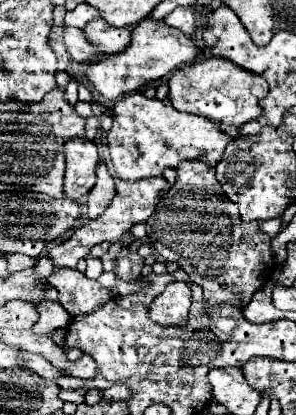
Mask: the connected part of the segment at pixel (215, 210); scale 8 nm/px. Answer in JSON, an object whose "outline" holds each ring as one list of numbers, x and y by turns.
{"outline":[[184,161,176,167,176,173,178,177,168,195,158,201,152,219,146,221,152,251,164,261,176,261,190,281,204,289,204,299,210,305,228,303,244,309,254,291,268,285,276,271,270,247,272,237,260,231,264,221,244,223,238,217,238,207,226,199,214,167,200,161]]}

